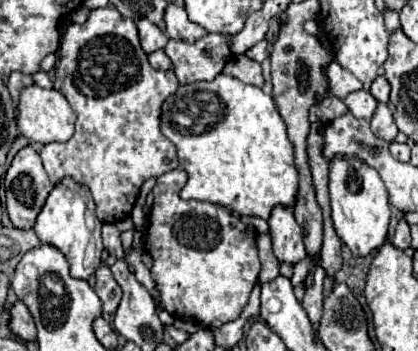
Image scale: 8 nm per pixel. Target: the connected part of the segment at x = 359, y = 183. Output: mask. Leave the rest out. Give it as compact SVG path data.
M334 155L334 159L330 159L330 205L334 229L350 247L352 255L368 255L384 243L390 221L388 193L378 171L362 163L358 157Z

